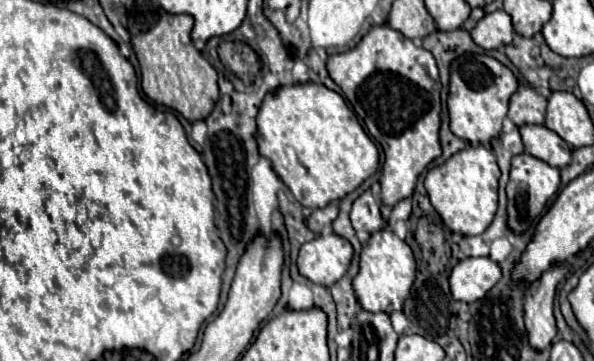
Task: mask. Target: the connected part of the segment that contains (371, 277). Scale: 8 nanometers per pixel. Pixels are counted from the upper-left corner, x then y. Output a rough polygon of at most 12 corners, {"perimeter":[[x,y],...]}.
{"perimeter":[[390,229],[362,247],[352,289],[362,309],[392,313],[410,293],[412,249]]}

